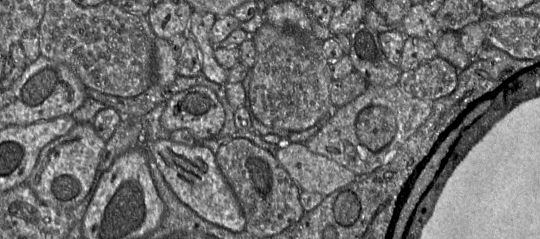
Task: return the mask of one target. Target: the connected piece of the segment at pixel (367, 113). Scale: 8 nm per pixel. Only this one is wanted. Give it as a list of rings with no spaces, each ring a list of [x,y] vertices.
[[[368,106],[361,110],[355,127],[359,141],[372,152],[388,145],[397,130],[395,115],[383,106]]]

